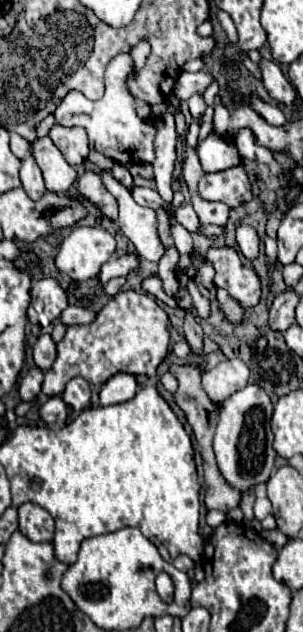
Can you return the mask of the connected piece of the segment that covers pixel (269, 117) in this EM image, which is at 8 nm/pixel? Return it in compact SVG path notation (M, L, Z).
M258 103L258 113L270 123L270 125L286 125L286 117L284 113L280 111L280 107L274 107L274 105L268 105L268 103Z

